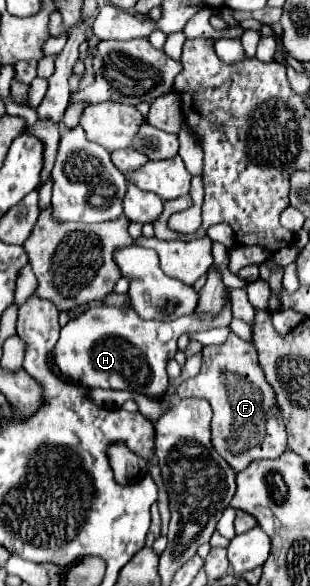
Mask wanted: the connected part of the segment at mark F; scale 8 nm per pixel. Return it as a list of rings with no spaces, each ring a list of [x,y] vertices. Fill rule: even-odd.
[[[235,334],[229,336],[229,340],[221,346],[205,346],[203,348],[203,366],[201,372],[195,378],[187,378],[177,388],[179,398],[203,398],[213,408],[213,420],[211,420],[211,442],[213,448],[231,464],[235,472],[241,472],[255,460],[263,458],[279,458],[287,450],[287,434],[283,428],[283,420],[279,416],[279,406],[275,404],[275,394],[271,392],[271,386],[267,384],[263,370],[259,368],[255,346],[237,338]]]

